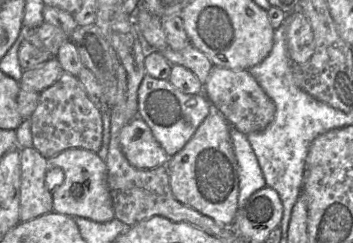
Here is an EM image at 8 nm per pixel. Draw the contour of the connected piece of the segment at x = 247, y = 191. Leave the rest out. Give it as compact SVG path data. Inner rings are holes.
M230 127L230 137L238 165L239 210L253 193L266 187L266 182L247 136L234 127Z

